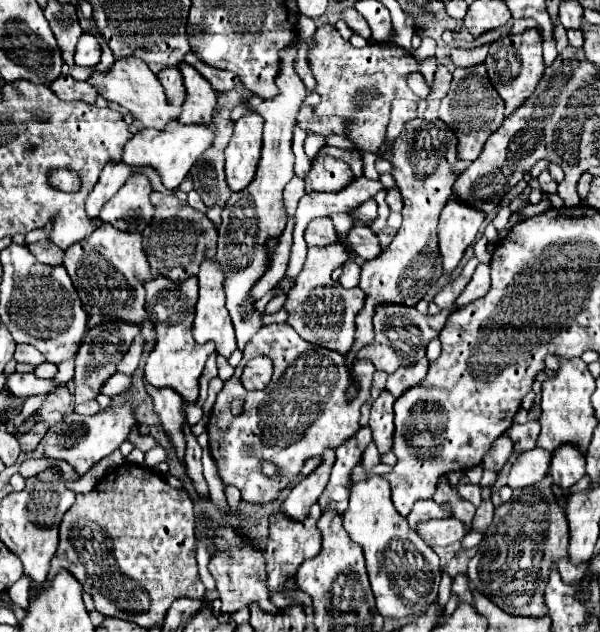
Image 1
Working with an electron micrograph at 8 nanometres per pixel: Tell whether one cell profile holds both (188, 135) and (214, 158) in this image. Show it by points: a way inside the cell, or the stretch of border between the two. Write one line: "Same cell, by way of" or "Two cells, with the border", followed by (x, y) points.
Two cells, with the border (189, 174), (198, 158), (203, 156), (204, 152), (209, 150), (209, 147), (212, 147), (216, 139), (217, 128), (214, 120)

